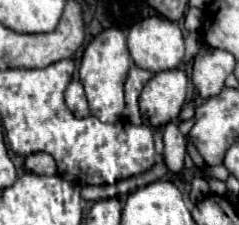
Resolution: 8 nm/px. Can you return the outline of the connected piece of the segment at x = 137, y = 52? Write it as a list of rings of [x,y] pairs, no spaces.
[[[144,18],[130,28],[128,50],[132,60],[152,74],[178,68],[184,58],[182,30],[166,18]]]

